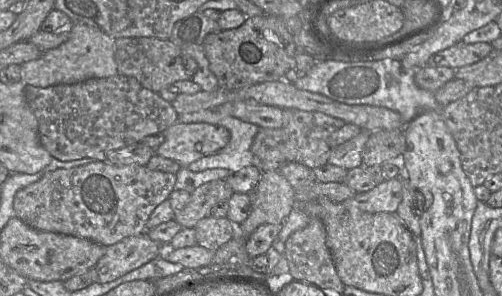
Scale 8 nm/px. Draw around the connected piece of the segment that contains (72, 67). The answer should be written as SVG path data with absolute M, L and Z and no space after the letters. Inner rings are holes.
M84 23L70 25L66 42L21 65L22 81L34 87L75 84L92 78L108 78L118 74L115 61L115 39Z

